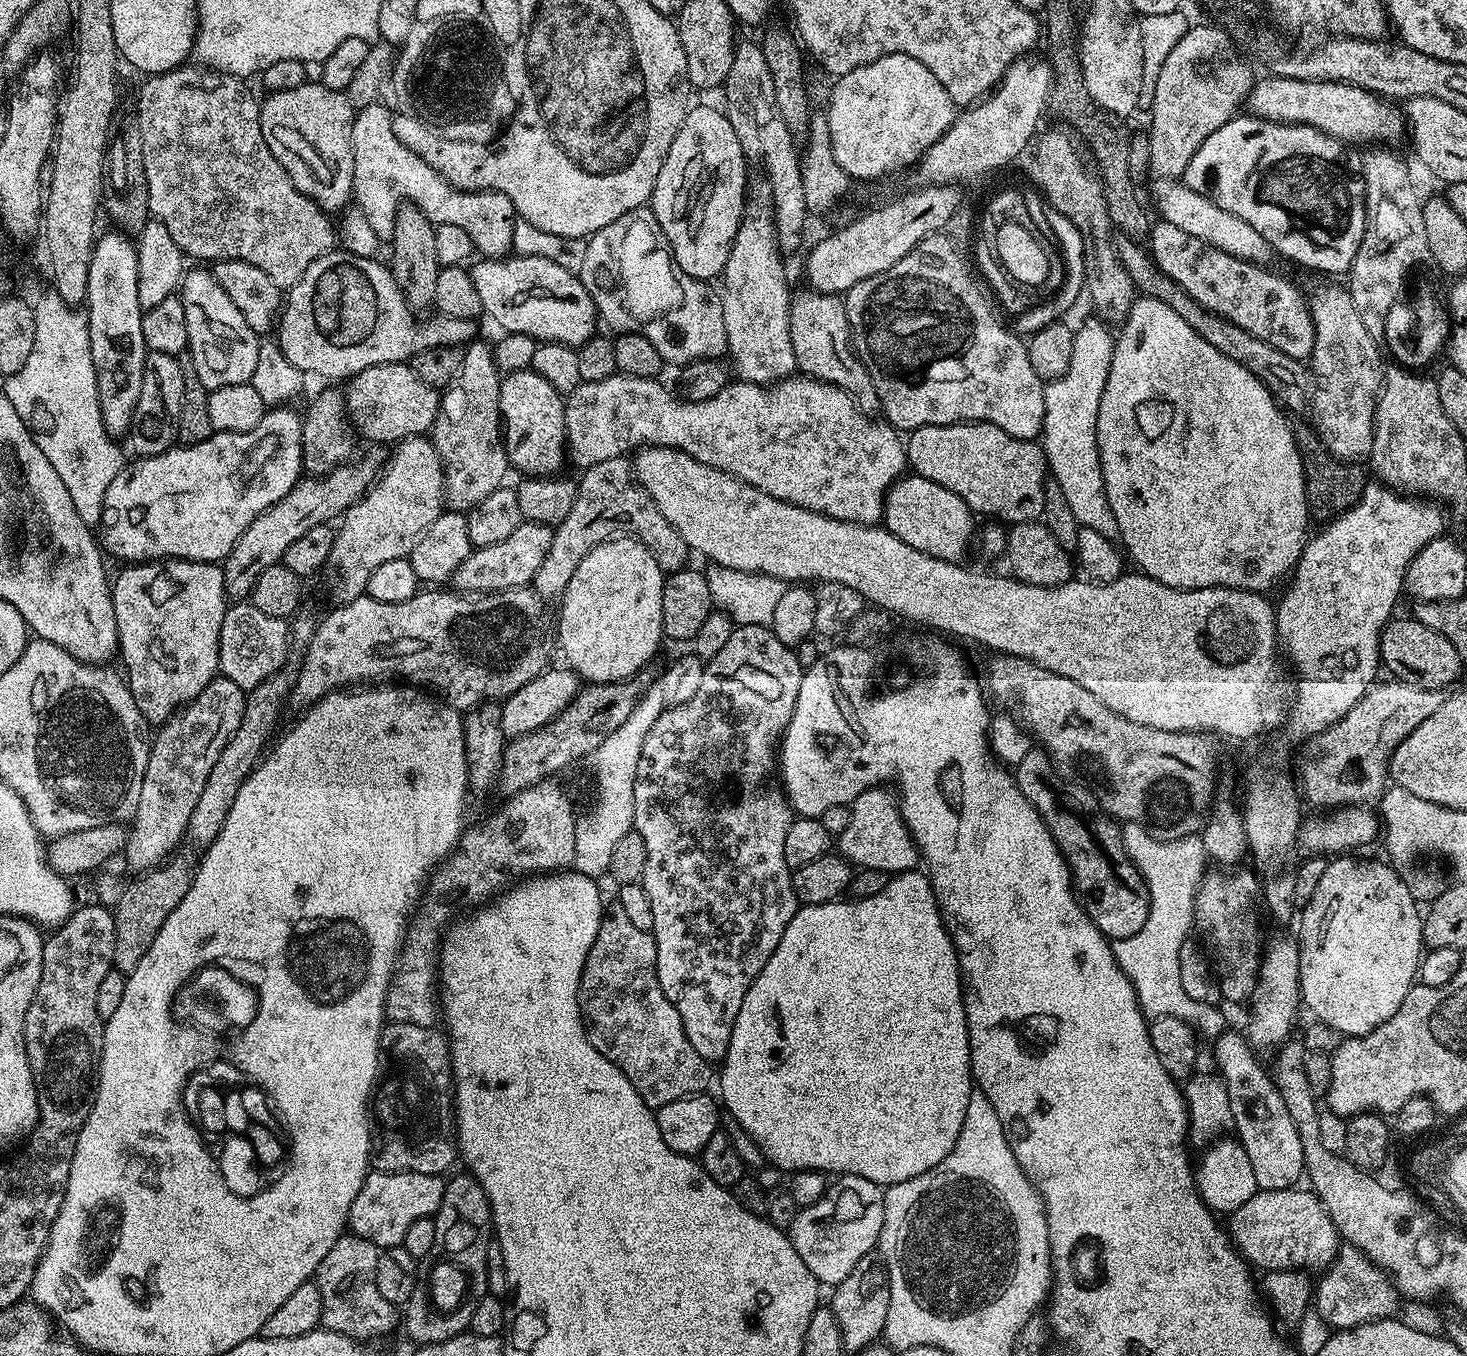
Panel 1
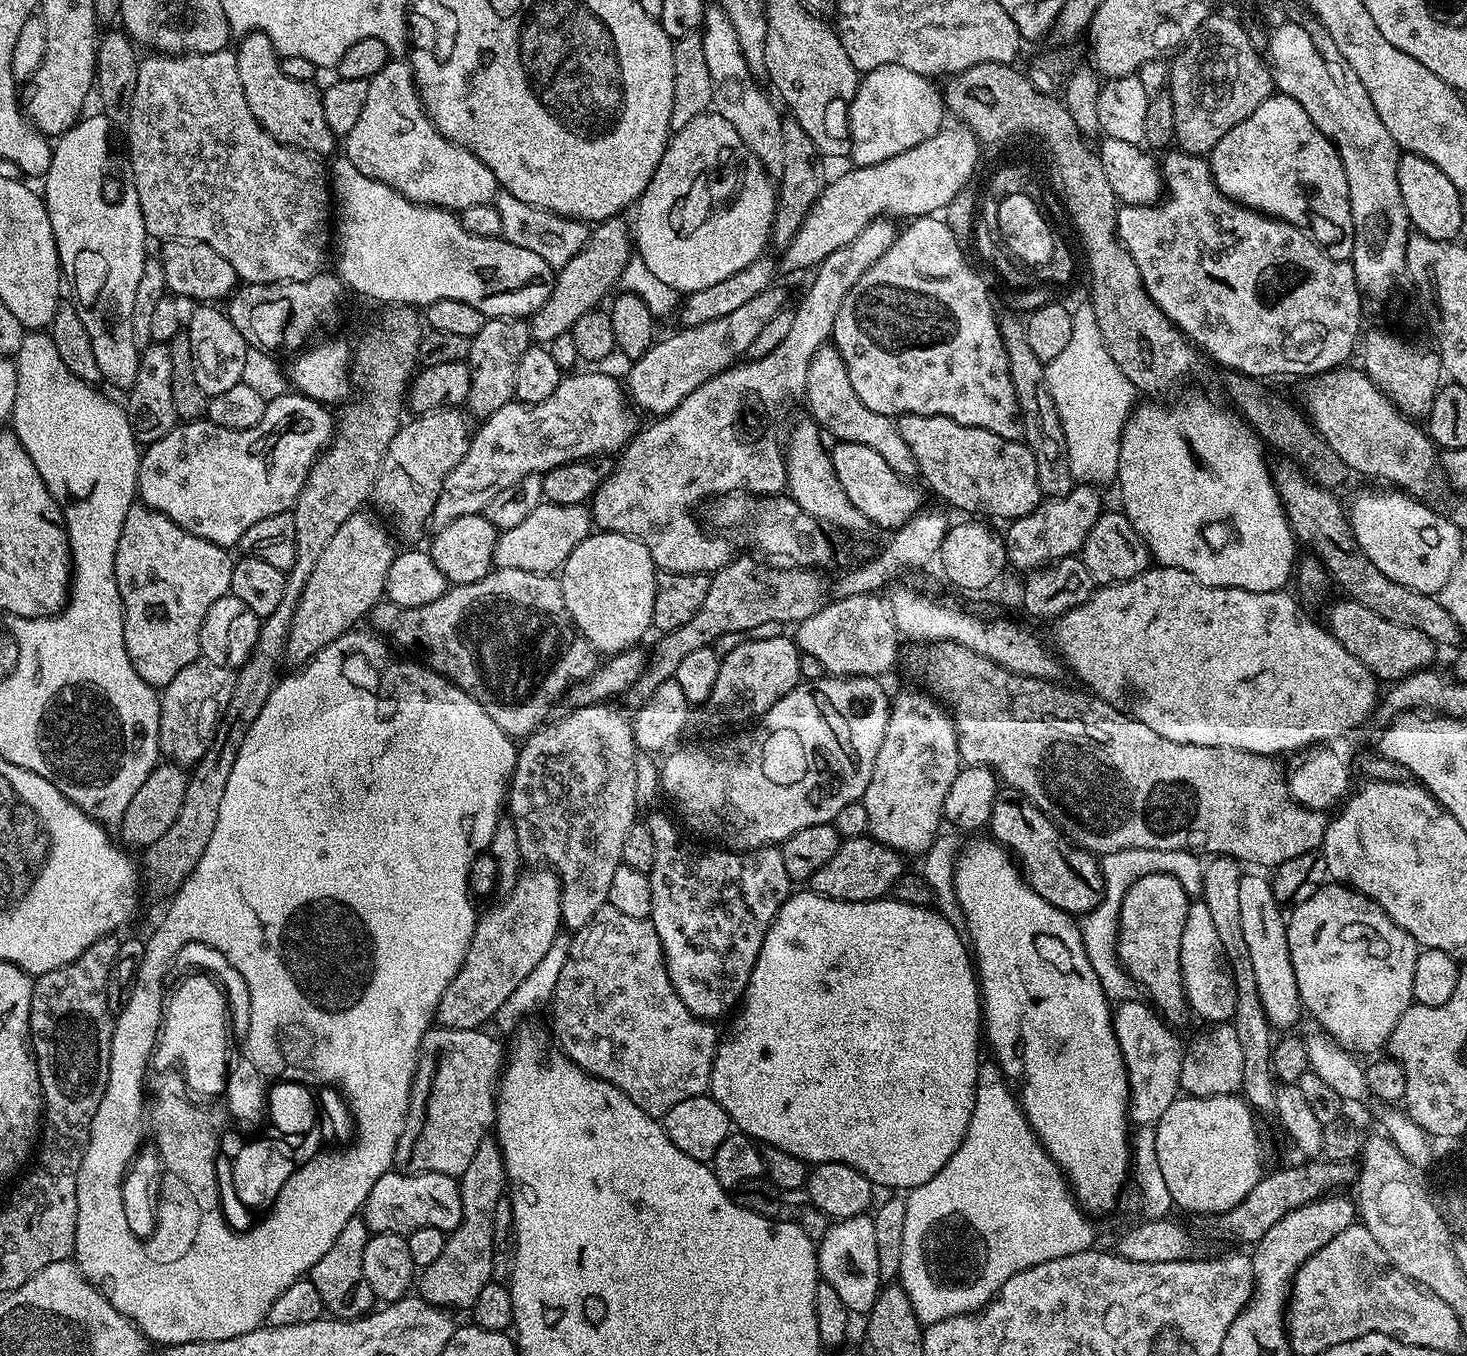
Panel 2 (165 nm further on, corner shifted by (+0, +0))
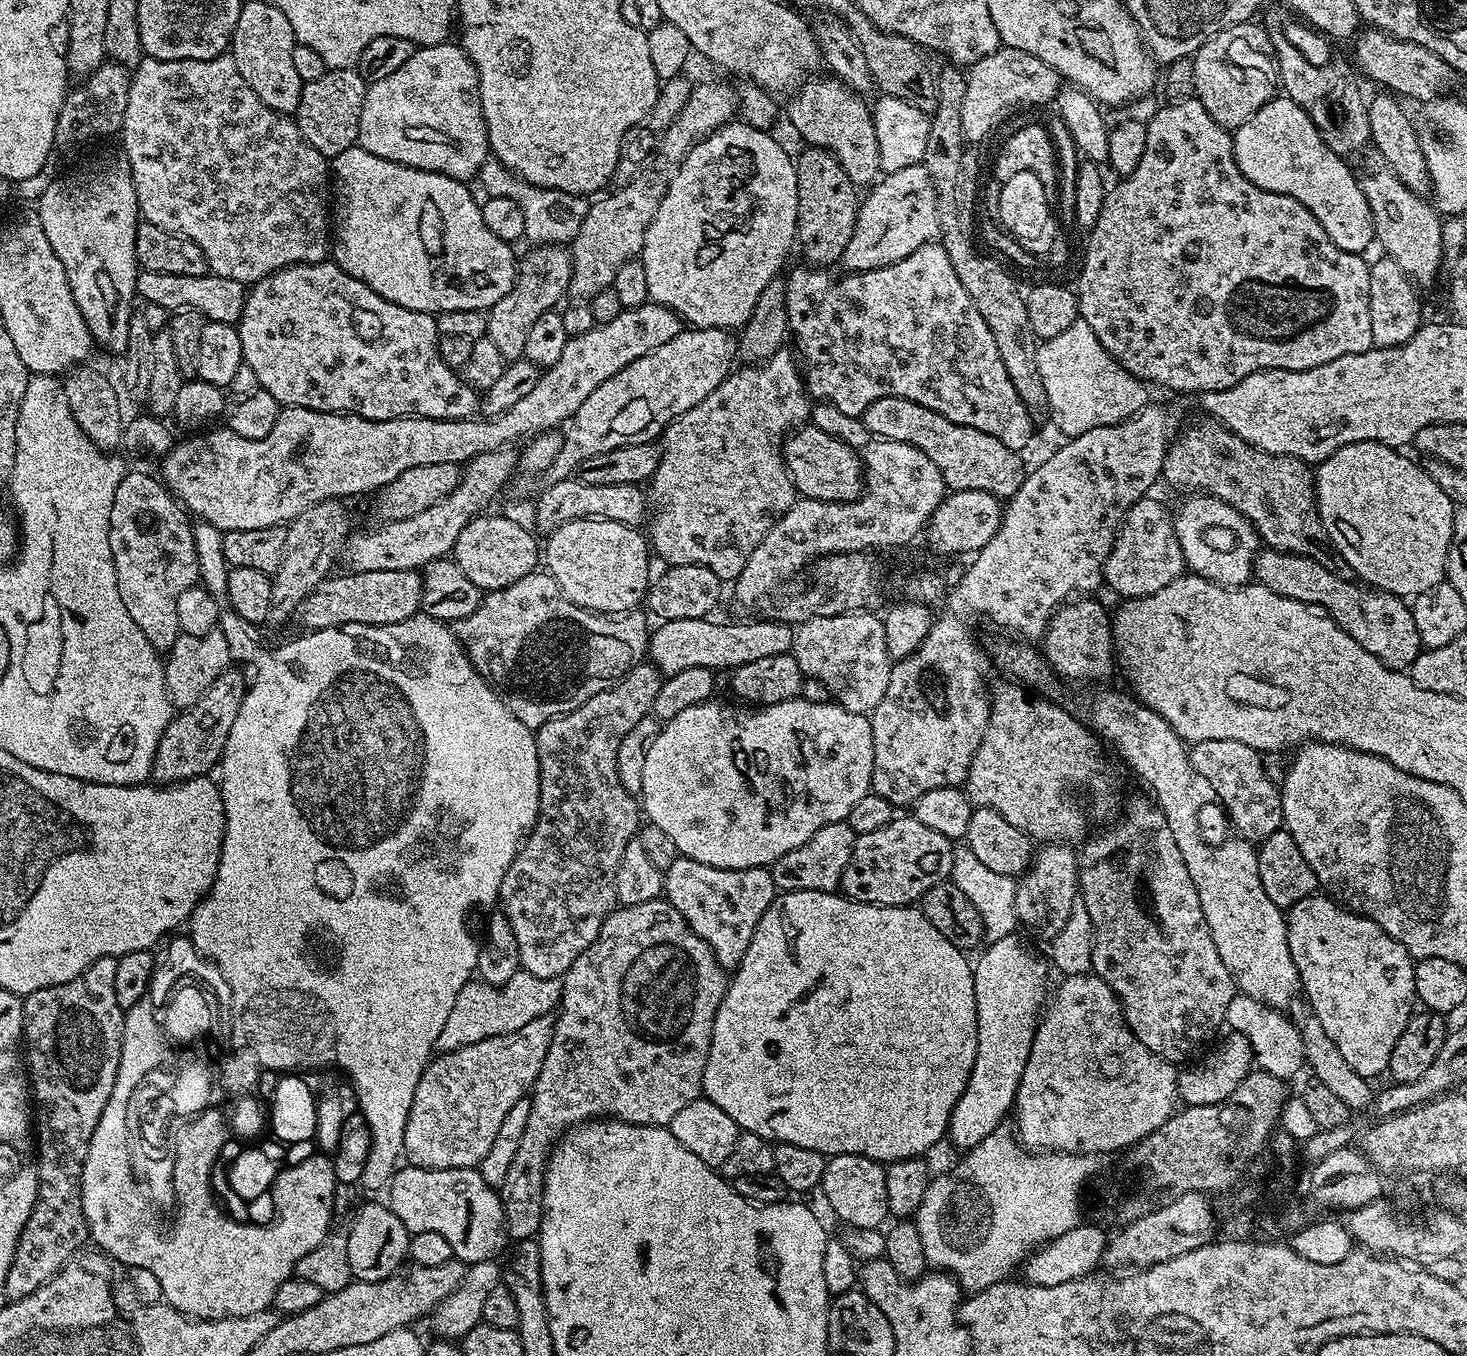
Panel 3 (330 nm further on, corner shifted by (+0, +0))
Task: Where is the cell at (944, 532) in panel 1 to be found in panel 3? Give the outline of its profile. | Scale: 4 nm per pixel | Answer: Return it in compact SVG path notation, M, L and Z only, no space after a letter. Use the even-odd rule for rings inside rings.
M801 426L785 439L784 464L797 493L805 500L843 502L856 500L864 490L864 469L860 457L846 442L811 426Z

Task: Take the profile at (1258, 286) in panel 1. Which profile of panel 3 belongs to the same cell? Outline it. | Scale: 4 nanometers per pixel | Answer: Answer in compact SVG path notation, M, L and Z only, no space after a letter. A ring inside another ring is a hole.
M1189 98L1165 103L1158 108L1147 125L1146 150L1142 153L1142 162L1138 162L1138 166L1134 166L1134 170L1129 176L1117 179L1115 181L1117 184L1113 188L1111 185L1105 191L1104 201L1102 202L1102 214L1098 214L1098 222L1087 233L1088 249L1084 252L1084 265L1080 268L1080 281L1074 284L1076 301L1080 307L1079 319L1084 320L1086 326L1090 326L1090 330L1094 330L1094 334L1098 334L1098 342L1102 342L1104 349L1124 367L1125 372L1129 372L1131 376L1137 376L1138 379L1147 382L1149 385L1157 384L1158 387L1169 388L1172 392L1196 392L1195 394L1203 394L1226 390L1230 386L1242 382L1242 378L1262 370L1270 370L1271 368L1310 370L1314 366L1322 366L1326 362L1334 362L1334 358L1342 358L1346 354L1362 354L1373 347L1372 335L1370 334L1370 302L1368 301L1368 295L1370 294L1370 274L1368 270L1370 264L1367 259L1364 261L1365 257L1361 253L1347 252L1338 246L1334 246L1334 242L1330 242L1326 230L1322 230L1322 222L1318 222L1318 218L1314 218L1314 214L1310 214L1310 210L1306 210L1306 206L1302 206L1302 202L1298 202L1286 194L1274 194L1270 190L1262 190L1262 186L1254 186L1254 182L1250 182L1250 178L1246 178L1246 174L1242 174L1242 170L1238 170L1238 162L1234 158L1232 132L1220 126L1218 122L1214 122L1214 118L1210 118L1210 114L1206 112L1206 106L1202 106L1200 100Z

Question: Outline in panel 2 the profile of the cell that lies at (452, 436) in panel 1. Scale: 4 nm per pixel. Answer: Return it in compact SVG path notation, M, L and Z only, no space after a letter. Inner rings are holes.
M488 318L485 319L482 330L471 337L471 341L466 361L470 370L470 394L466 408L473 417L476 415L477 418L483 418L504 404L513 403L518 362L530 346L528 325L520 318Z

